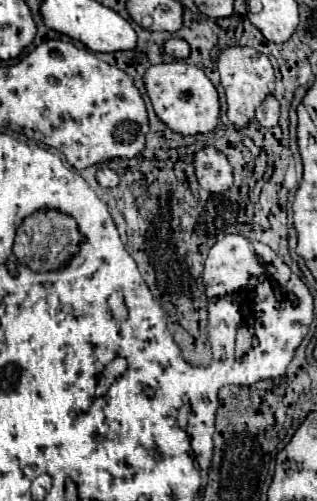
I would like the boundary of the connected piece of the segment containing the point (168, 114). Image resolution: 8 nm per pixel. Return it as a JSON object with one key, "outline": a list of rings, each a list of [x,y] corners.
{"outline":[[[172,61],[152,65],[144,75],[148,97],[154,105],[156,115],[176,133],[180,135],[198,135],[210,133],[218,125],[220,117],[220,99],[218,91],[206,77],[206,73],[190,63]]]}

